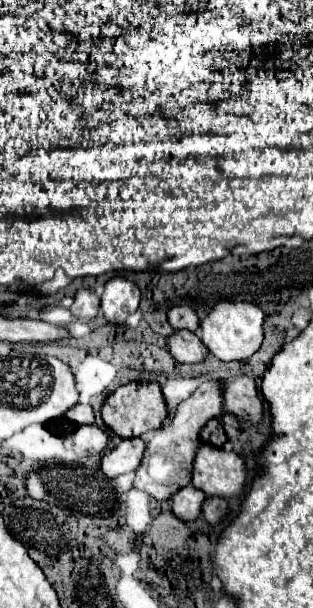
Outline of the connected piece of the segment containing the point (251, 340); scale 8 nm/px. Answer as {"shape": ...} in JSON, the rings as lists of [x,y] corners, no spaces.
{"shape":[[[220,301],[206,319],[200,321],[200,339],[220,361],[244,361],[254,355],[264,341],[264,311],[252,303]]]}

